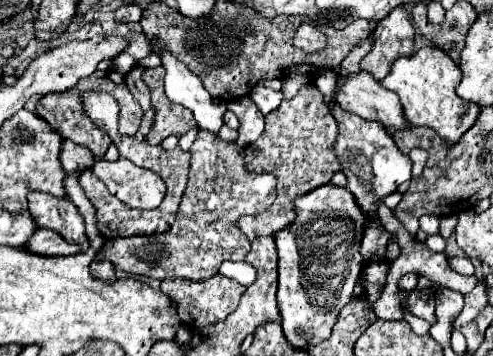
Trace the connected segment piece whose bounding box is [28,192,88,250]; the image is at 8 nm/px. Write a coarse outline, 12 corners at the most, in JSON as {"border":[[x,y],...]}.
{"border":[[46,192],[28,194],[42,228],[88,248],[76,206]]}

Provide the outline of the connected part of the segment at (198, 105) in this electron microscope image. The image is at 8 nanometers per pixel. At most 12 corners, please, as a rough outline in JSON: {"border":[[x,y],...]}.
{"border":[[160,54],[166,96],[218,132],[226,104],[204,90],[180,60]]}

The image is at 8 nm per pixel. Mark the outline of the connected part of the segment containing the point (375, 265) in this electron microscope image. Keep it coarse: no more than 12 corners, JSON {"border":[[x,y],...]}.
{"border":[[362,262],[362,272],[372,284],[386,284],[388,262]]}

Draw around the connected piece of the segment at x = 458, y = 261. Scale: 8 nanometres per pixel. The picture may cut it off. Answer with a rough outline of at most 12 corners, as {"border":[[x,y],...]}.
{"border":[[450,258],[458,274],[472,276],[474,264],[468,258]]}

